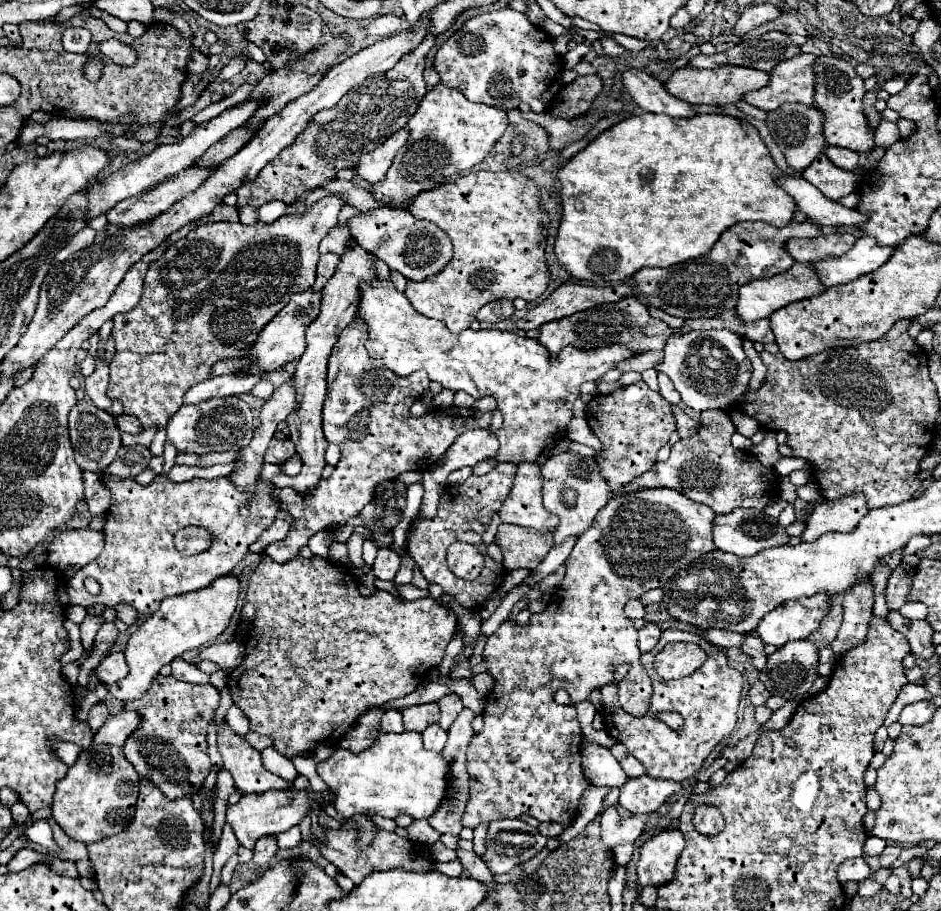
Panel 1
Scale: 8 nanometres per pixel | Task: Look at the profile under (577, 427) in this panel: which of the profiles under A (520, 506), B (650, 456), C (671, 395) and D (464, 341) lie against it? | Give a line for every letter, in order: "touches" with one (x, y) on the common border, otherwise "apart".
A: apart
B: touches (595, 436)
C: apart
D: touches (567, 426)

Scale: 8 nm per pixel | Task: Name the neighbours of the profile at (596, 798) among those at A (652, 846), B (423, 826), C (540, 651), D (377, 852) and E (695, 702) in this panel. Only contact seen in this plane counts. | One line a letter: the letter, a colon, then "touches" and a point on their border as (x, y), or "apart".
A: apart
B: apart
C: touches (577, 807)
D: apart
E: apart

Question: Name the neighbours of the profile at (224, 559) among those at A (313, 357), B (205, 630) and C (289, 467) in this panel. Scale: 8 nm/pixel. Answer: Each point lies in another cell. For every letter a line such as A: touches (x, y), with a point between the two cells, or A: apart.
A: touches (268, 480)
B: touches (188, 592)
C: apart

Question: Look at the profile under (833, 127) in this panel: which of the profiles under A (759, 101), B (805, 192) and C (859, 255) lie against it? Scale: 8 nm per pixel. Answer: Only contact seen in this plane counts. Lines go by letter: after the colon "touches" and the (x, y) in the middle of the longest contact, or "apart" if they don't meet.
A: touches (814, 81)
B: apart
C: apart

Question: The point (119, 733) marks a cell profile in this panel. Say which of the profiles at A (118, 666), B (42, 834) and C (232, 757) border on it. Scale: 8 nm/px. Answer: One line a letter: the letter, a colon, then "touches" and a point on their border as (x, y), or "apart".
A: apart
B: apart
C: apart

